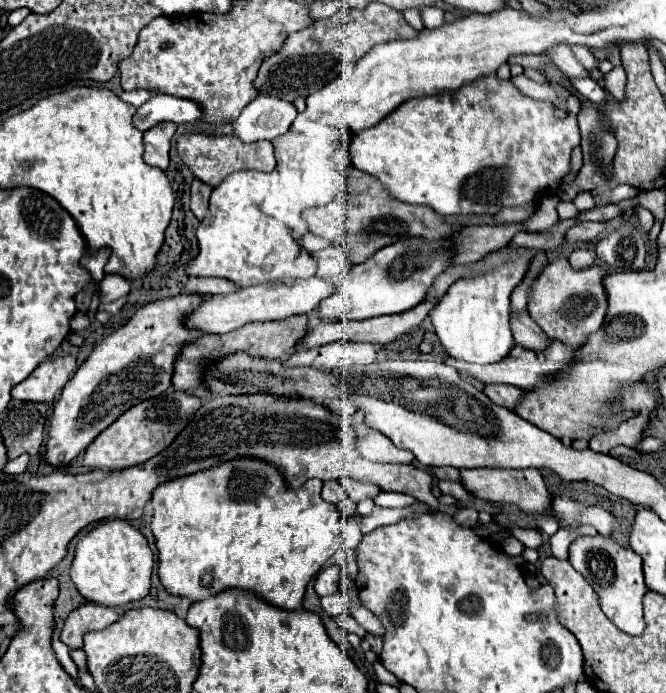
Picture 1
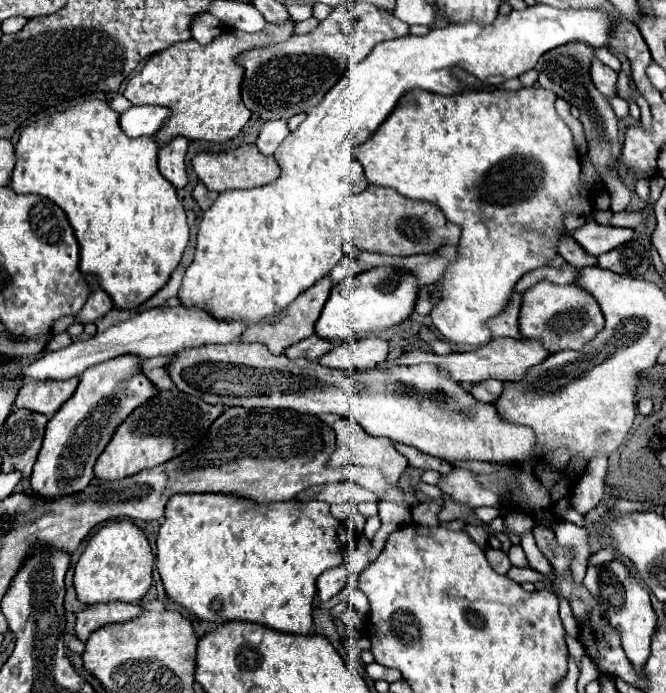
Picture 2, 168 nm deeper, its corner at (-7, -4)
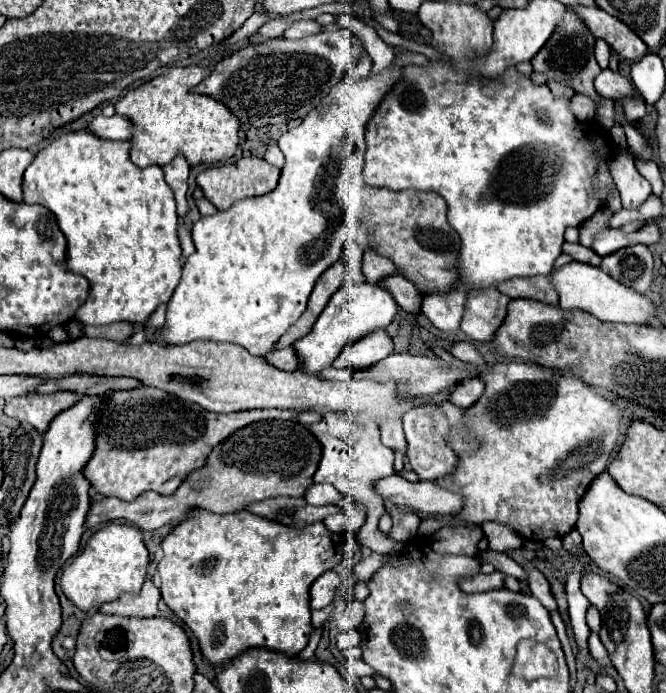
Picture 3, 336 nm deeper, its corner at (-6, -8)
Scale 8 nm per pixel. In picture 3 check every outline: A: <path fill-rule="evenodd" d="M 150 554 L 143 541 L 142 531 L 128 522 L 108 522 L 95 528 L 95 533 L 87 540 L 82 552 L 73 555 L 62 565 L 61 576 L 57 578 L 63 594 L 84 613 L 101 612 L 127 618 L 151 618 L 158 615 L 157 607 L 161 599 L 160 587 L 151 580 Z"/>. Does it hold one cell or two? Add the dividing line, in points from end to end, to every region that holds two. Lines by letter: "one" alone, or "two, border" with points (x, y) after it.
A: two, border (149, 574), (136, 591), (121, 593), (115, 599), (103, 603), (99, 610)

